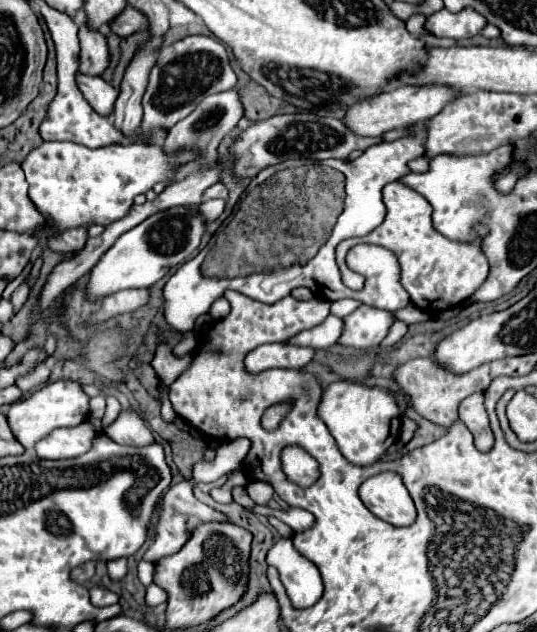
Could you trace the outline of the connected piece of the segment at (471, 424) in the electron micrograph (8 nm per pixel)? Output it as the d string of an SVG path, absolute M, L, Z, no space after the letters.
M477 392L477 394L467 396L467 400L463 400L459 404L458 415L465 422L466 427L471 430L471 434L475 438L475 446L481 452L491 450L495 440L493 440L493 434L491 434L487 412L483 408L483 394Z

